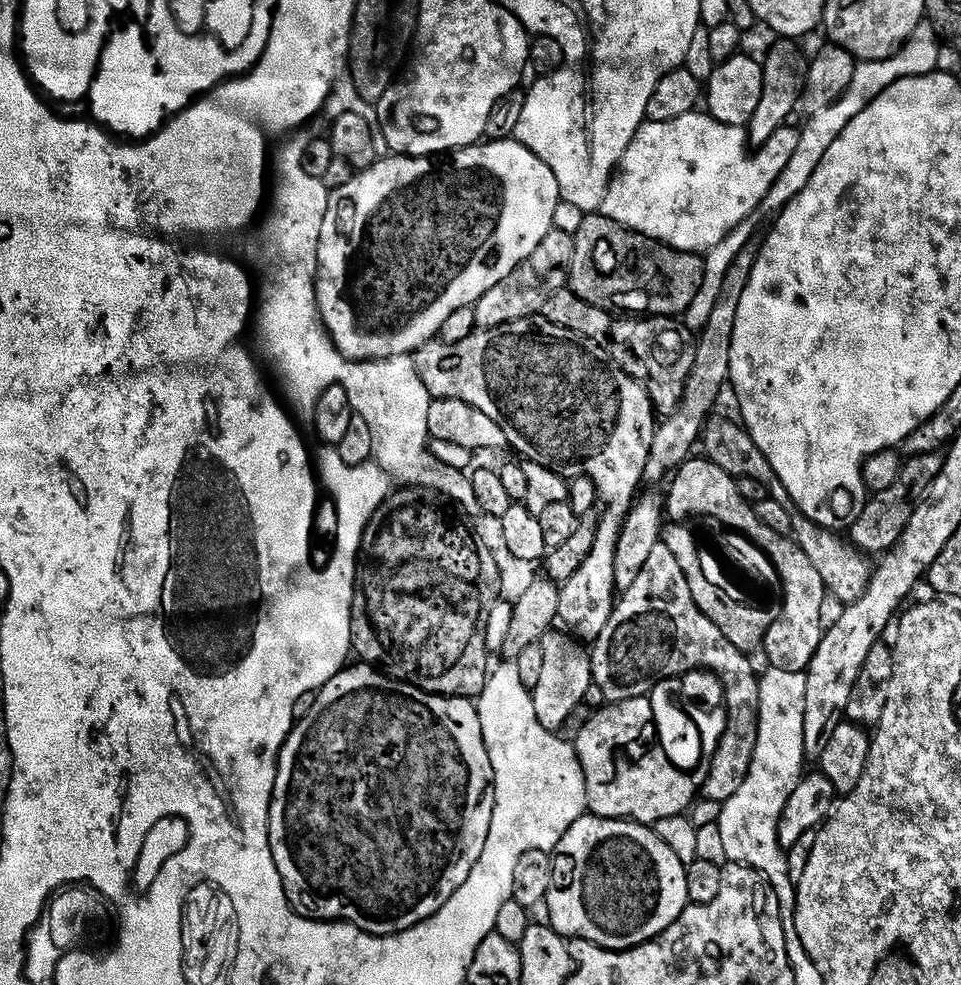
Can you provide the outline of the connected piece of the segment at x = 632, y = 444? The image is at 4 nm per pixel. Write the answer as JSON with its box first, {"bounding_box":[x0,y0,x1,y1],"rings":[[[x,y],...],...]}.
{"bounding_box":[414,318,658,642],"rings":[[[529,318],[497,328],[477,330],[470,334],[470,338],[462,338],[462,342],[453,344],[444,344],[437,338],[423,344],[415,352],[414,359],[416,370],[433,398],[461,400],[474,406],[474,410],[482,410],[486,418],[502,426],[508,448],[520,455],[517,457],[538,462],[538,466],[546,466],[565,478],[585,476],[594,482],[602,508],[604,504],[604,516],[602,512],[596,525],[594,544],[578,574],[559,585],[557,614],[559,623],[575,639],[595,642],[602,630],[606,630],[606,622],[610,622],[614,595],[618,590],[614,578],[614,554],[618,550],[624,519],[637,495],[636,487],[642,484],[652,435],[658,427],[658,416],[652,407],[652,400],[638,381],[619,370],[613,371],[611,367],[603,368],[587,350],[583,343],[569,338],[550,322],[542,318]]]}

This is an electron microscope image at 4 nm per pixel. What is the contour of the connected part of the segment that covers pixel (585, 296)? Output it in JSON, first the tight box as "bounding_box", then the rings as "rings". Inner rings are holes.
{"bounding_box":[566,214,704,318],"rings":[[[588,214],[581,220],[584,221],[581,222],[580,229],[575,229],[572,238],[572,258],[566,268],[566,284],[573,294],[599,308],[615,310],[617,313],[628,312],[620,314],[676,318],[686,312],[698,294],[699,284],[703,280],[704,261],[697,253],[668,248],[656,240],[631,232],[629,228],[624,228],[603,214]]]}

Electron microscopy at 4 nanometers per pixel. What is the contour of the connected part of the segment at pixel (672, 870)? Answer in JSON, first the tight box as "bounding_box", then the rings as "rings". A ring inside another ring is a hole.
{"bounding_box":[546,814,690,952],"rings":[[[591,814],[579,816],[566,830],[566,834],[562,834],[562,838],[551,853],[550,859],[552,861],[552,881],[546,897],[547,923],[565,938],[585,940],[598,945],[600,948],[607,948],[609,952],[625,952],[627,948],[636,948],[640,944],[646,943],[647,940],[661,936],[684,913],[684,909],[690,903],[686,890],[686,874],[688,873],[686,865],[675,857],[674,850],[670,850],[670,846],[666,846],[666,842],[662,842],[662,838],[658,838],[655,827],[638,824],[635,820],[611,820]]]}

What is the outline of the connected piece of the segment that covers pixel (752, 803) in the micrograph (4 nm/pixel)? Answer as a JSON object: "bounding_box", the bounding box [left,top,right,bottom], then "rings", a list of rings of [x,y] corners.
{"bounding_box":[720,667,806,910],"rings":[[[774,667],[767,669],[768,673],[759,677],[760,701],[756,706],[756,739],[752,749],[751,759],[748,761],[748,772],[738,790],[732,793],[729,800],[725,800],[720,809],[720,848],[724,851],[724,860],[741,864],[759,872],[768,882],[776,903],[781,909],[792,910],[796,907],[796,886],[788,872],[788,857],[785,849],[780,847],[776,839],[776,827],[780,822],[780,814],[790,794],[794,794],[805,775],[804,760],[804,699],[806,698],[806,675],[804,672],[787,672]]]}

